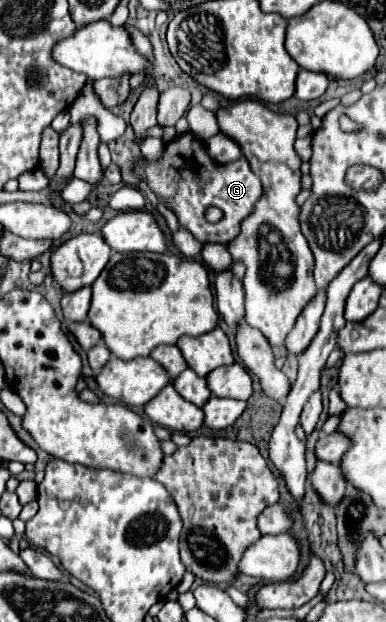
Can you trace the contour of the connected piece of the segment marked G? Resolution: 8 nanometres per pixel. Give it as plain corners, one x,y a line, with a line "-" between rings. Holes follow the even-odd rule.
187,132
177,136
173,142
165,144
161,160
157,164
137,166
135,172
145,178
151,190
165,200
165,204
177,214
179,224
187,228
199,242
231,242
241,232
241,222
253,212
259,196
263,194
261,180
251,172
245,158
231,164
217,164
207,156
203,140
-
207,208
219,208
223,218
219,222
209,222
205,218

